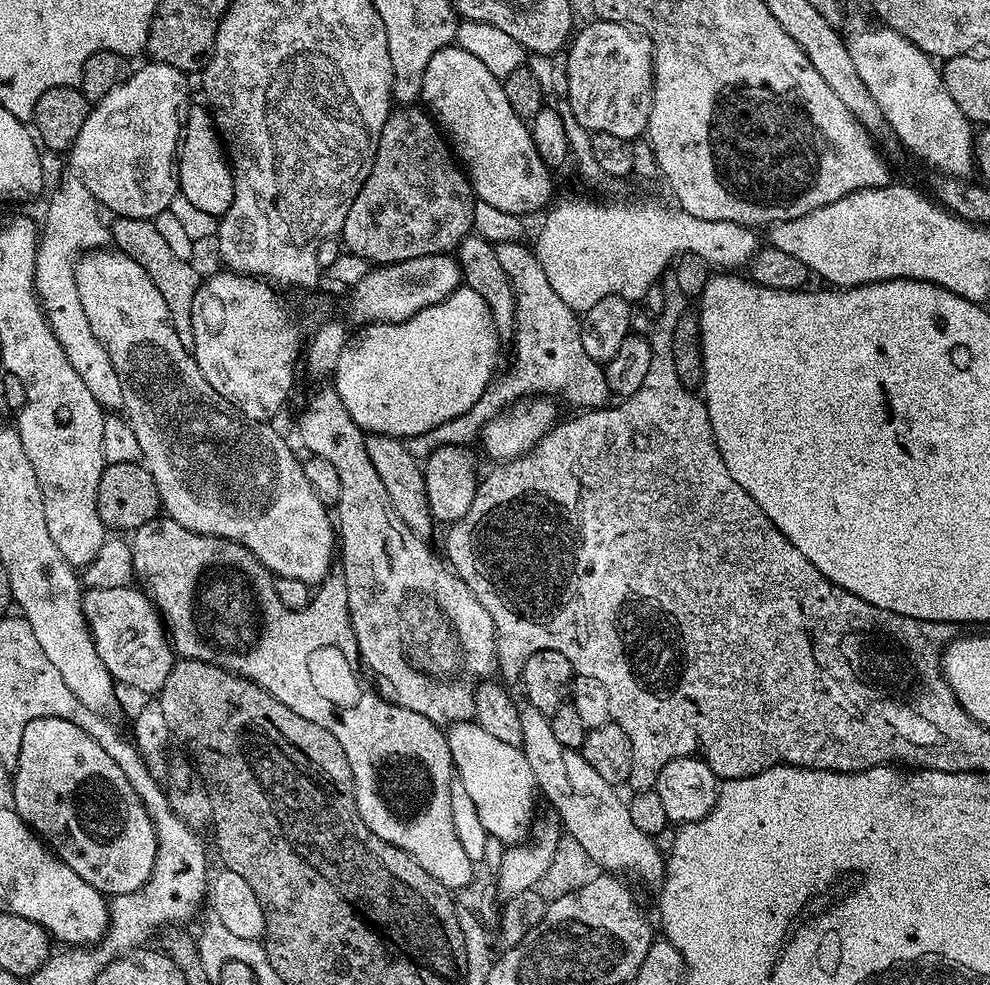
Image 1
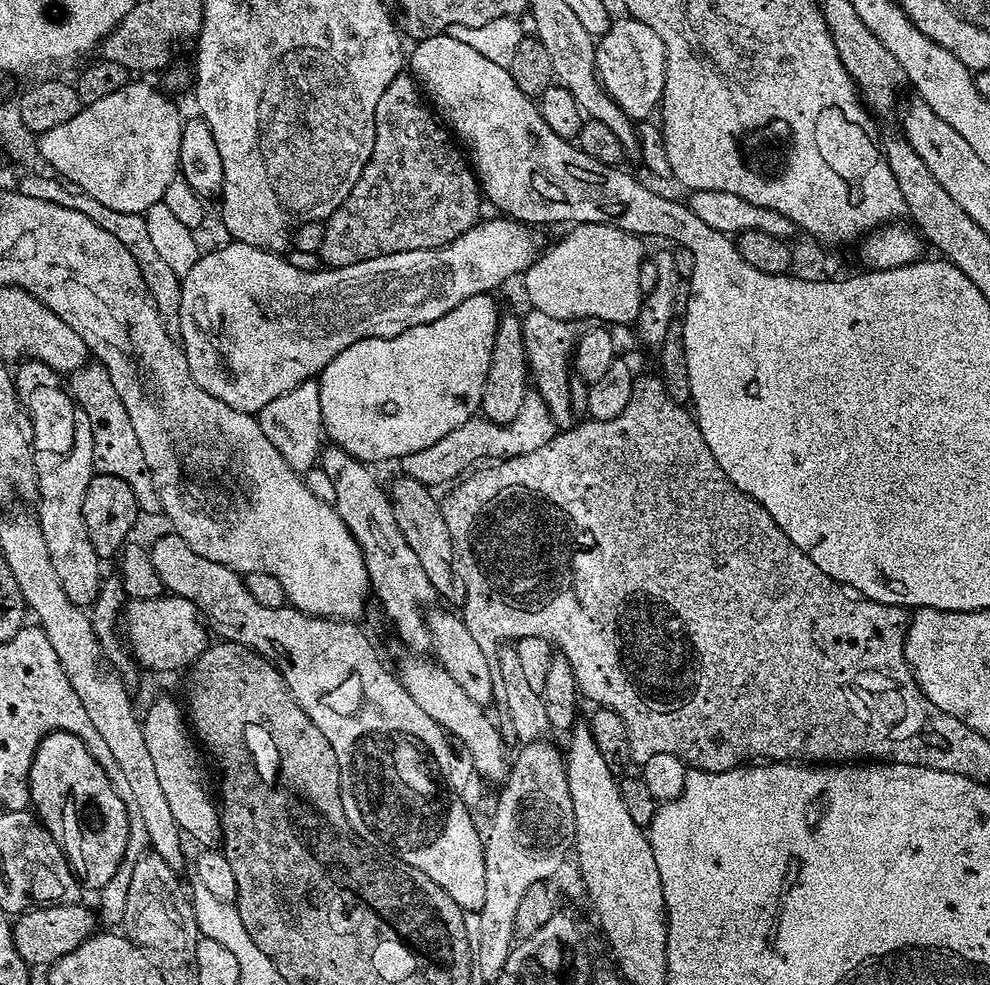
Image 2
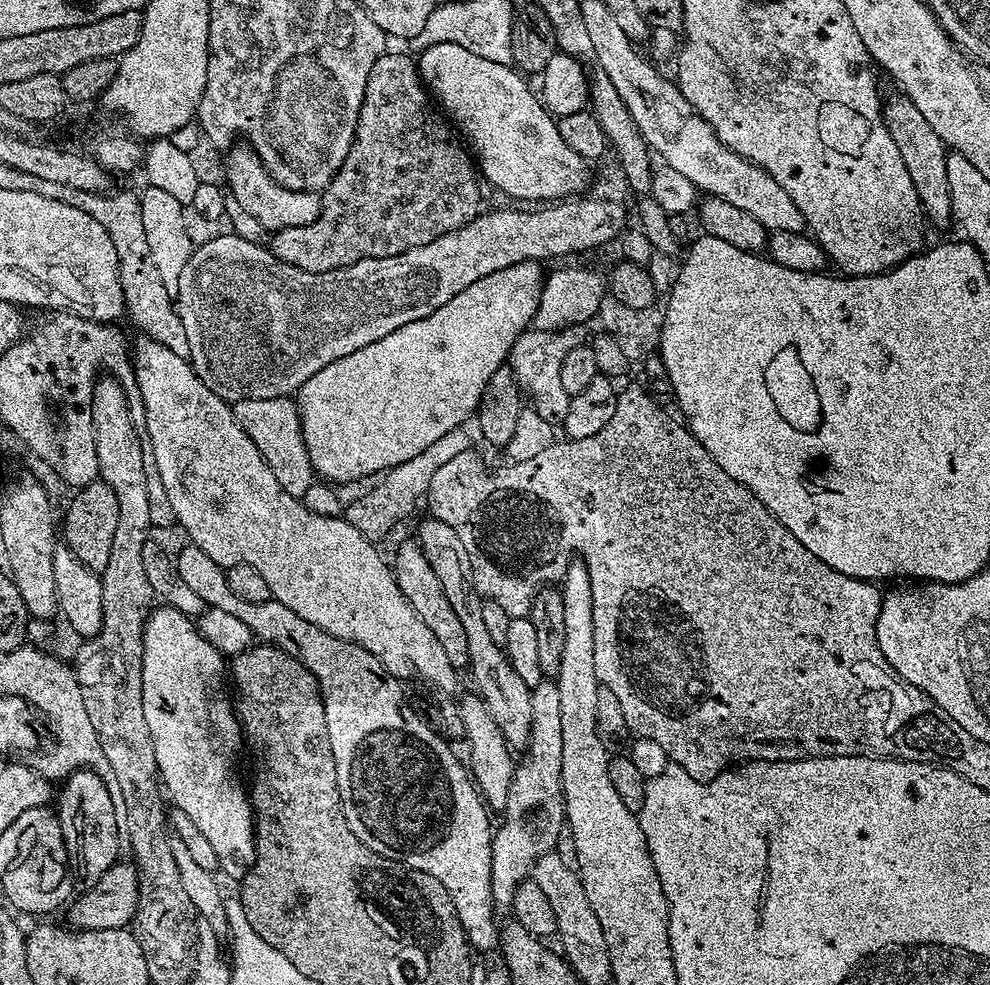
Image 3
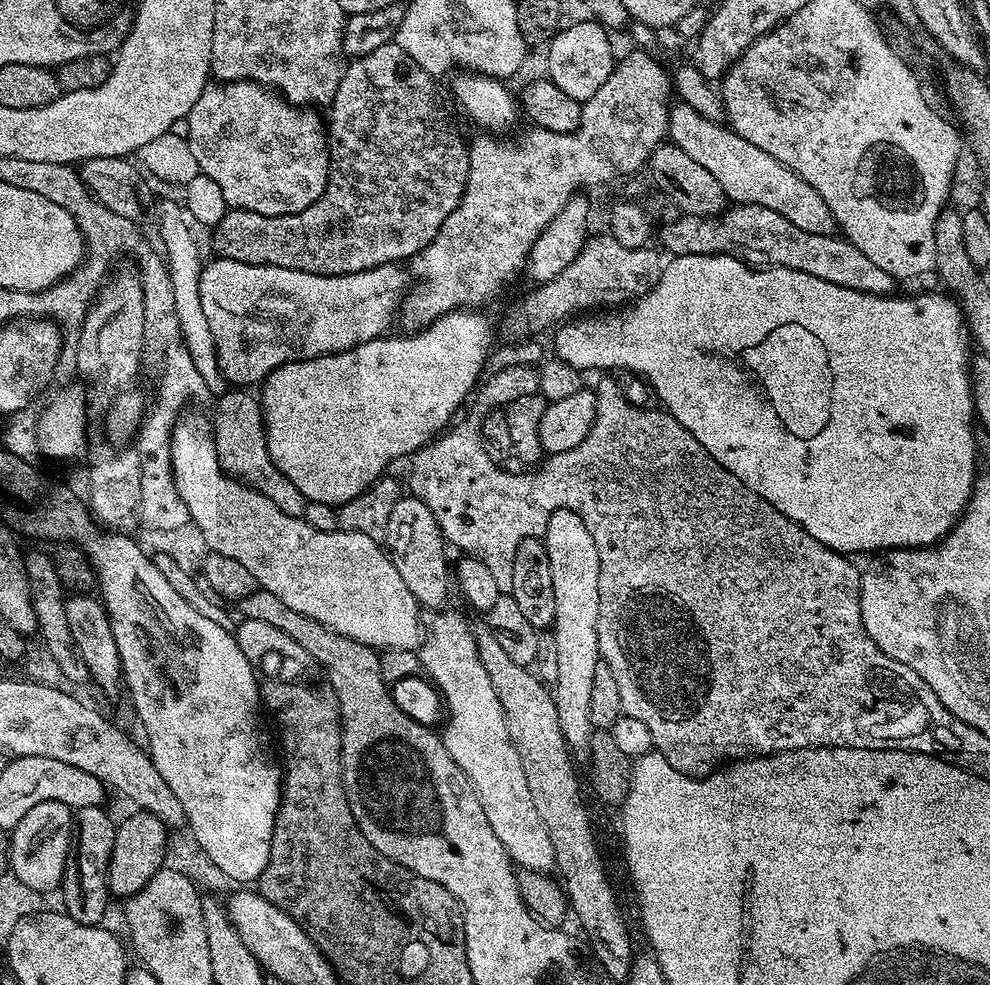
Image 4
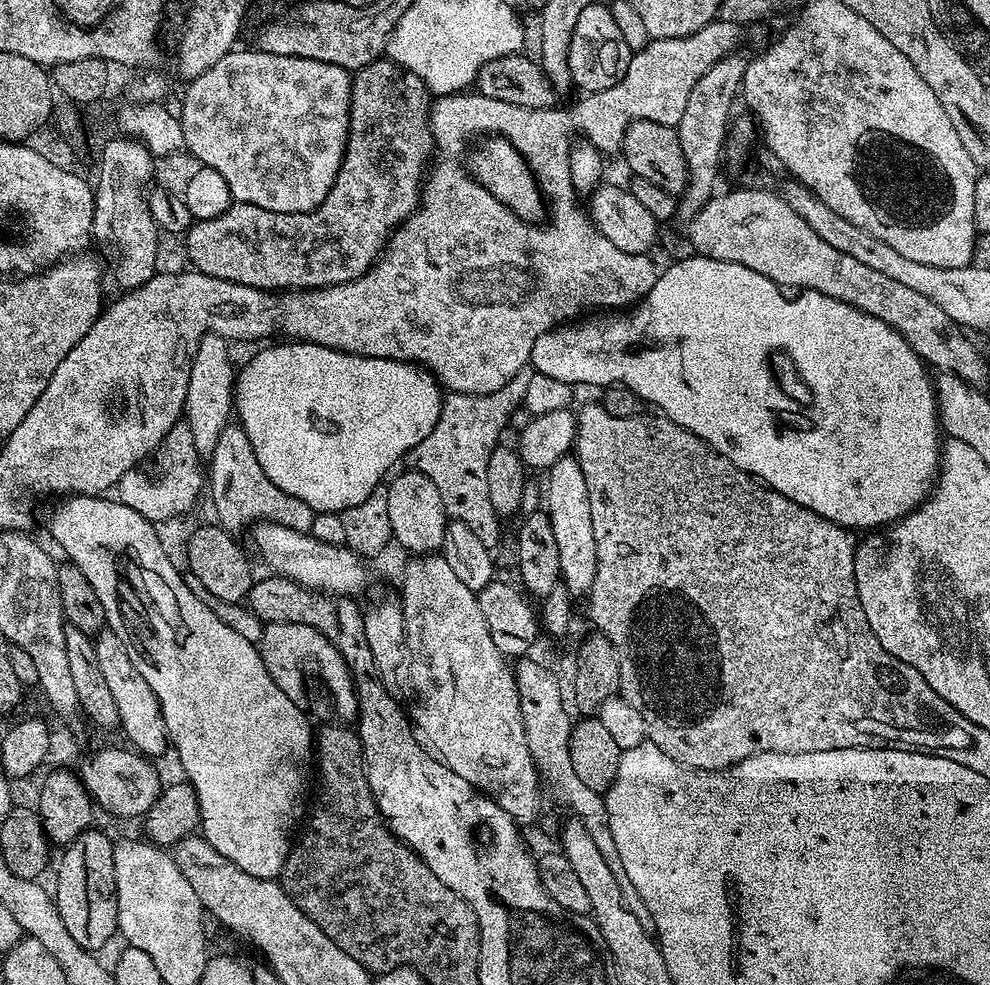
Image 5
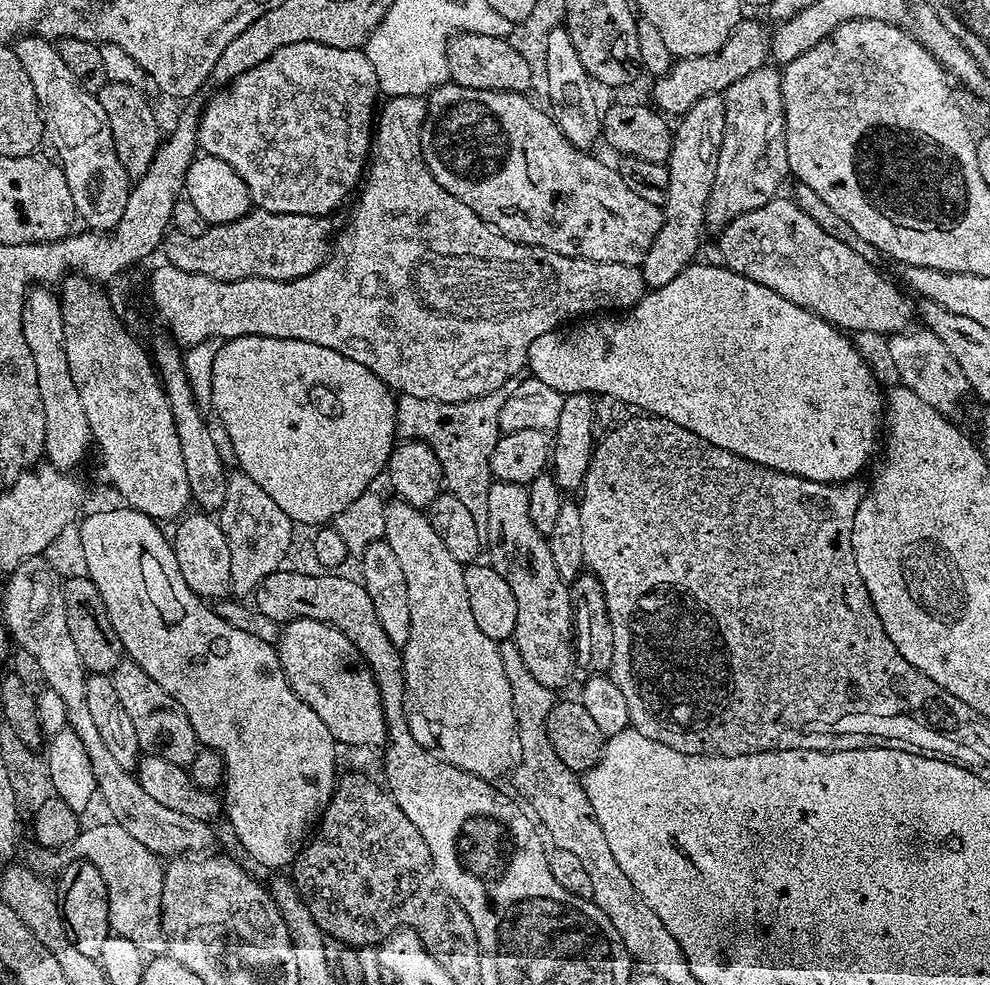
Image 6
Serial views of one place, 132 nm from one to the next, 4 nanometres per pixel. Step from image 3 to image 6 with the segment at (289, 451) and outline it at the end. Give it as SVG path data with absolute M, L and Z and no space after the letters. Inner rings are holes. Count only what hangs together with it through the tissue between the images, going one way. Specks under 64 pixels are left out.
M233 471L228 477L226 498L218 513L220 529L228 535L230 546L230 578L232 592L237 597L251 597L271 572L277 571L292 544L292 519L282 514L281 508L244 472Z

